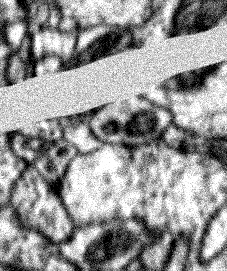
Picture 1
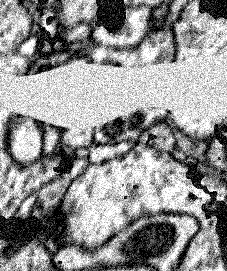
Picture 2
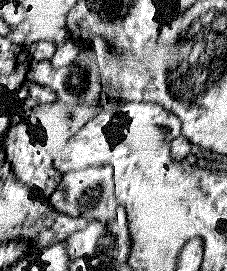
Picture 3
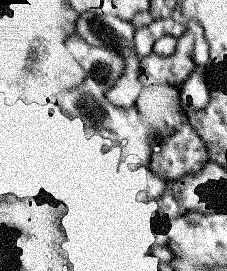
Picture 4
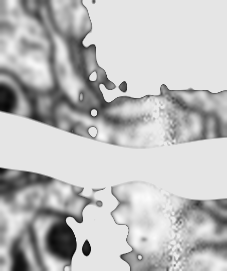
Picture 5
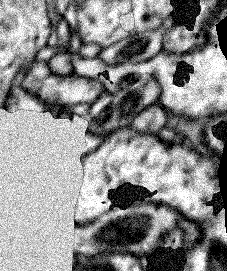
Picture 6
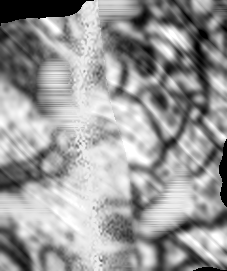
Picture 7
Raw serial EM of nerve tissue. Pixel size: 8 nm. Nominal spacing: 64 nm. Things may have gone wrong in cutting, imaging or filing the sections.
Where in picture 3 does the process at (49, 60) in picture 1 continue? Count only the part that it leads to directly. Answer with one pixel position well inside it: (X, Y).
(68, 54)

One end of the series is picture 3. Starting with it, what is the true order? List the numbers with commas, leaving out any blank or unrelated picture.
3, 7, 1, 4, 6, 2, 5

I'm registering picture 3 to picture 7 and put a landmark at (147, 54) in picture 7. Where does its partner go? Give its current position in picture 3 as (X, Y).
(75, 71)

